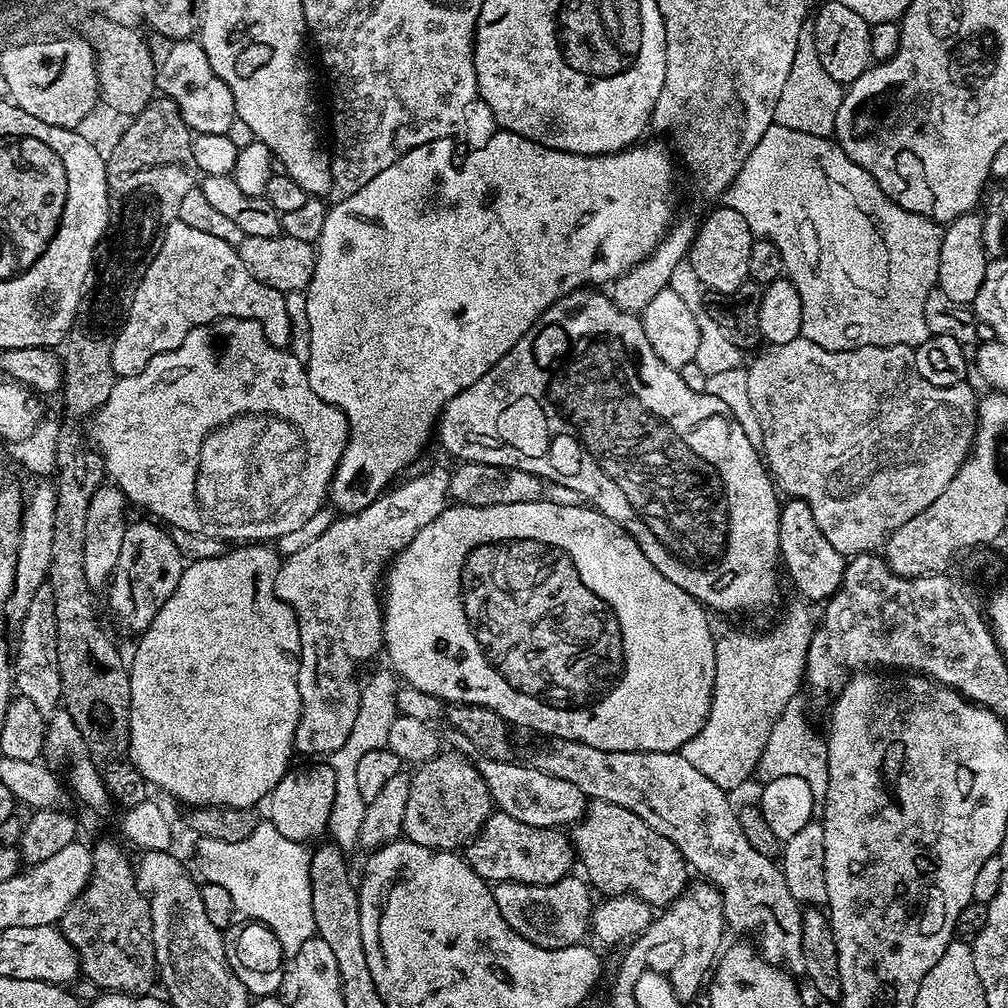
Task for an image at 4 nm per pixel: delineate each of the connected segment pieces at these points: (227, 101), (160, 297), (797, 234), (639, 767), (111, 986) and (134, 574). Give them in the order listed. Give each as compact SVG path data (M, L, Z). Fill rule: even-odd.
M156 36L150 47L156 67L156 87L167 99L176 103L181 118L193 133L225 134L236 119L234 94L230 94L230 86L214 74L210 58L206 58L206 50L199 39L170 40L167 36Z
M175 220L166 230L158 258L150 262L150 270L146 270L132 299L130 314L114 342L116 375L138 374L150 358L177 348L190 330L225 318L256 320L264 327L271 344L288 348L291 322L284 299L285 293L258 282L242 266L239 251L222 242L222 238L213 238L203 230L194 230L186 222Z
M773 123L762 134L758 146L746 158L742 170L734 178L728 191L722 197L723 203L730 209L736 210L746 218L752 234L756 238L763 238L774 242L784 259L784 271L787 279L798 290L802 298L802 330L800 335L810 342L822 346L831 352L848 352L851 348L862 346L886 346L887 344L907 344L915 346L921 344L929 336L926 326L923 307L926 305L926 296L932 288L937 287L936 275L938 274L938 258L942 246L942 228L935 220L929 220L927 216L919 216L916 212L908 212L902 206L893 202L885 192L880 189L878 182L862 166L858 166L845 154L840 145L829 137L814 137L800 130L790 130L789 127Z
M556 740L549 743L545 752L540 752L534 760L535 767L546 774L554 774L554 778L566 778L566 782L574 782L578 790L589 801L601 800L614 802L618 806L626 806L646 826L658 830L670 842L678 846L684 855L689 869L701 872L701 877L715 884L720 890L724 903L724 923L736 932L749 932L756 936L755 947L761 956L770 964L777 966L799 965L802 961L802 915L801 905L797 904L794 894L790 894L790 886L786 886L786 878L780 873L780 865L776 860L766 858L766 854L758 854L746 834L742 834L742 826L736 817L737 809L728 801L729 793L720 789L704 774L696 770L690 762L675 752L607 752L577 740Z
M100 840L91 845L92 878L84 887L84 893L62 914L58 922L66 942L72 944L76 959L80 962L82 976L100 987L101 991L122 992L130 996L149 995L158 980L156 951L153 942L153 920L148 896L136 884L135 867L112 840Z
M129 523L122 538L122 554L118 554L118 566L106 592L108 604L112 607L117 622L125 624L135 634L143 634L150 622L154 622L154 614L158 614L166 598L174 594L186 567L185 553L176 545L175 535L159 523L151 523Z

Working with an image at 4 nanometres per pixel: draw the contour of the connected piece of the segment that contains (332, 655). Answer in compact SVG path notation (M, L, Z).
M432 468L429 472L424 472L421 476L416 476L413 480L406 481L405 484L397 483L391 490L385 491L384 495L379 496L370 506L366 506L366 510L344 514L339 518L333 519L329 528L325 530L320 537L314 538L314 542L310 542L310 546L298 550L298 554L287 557L287 559L281 563L278 574L276 575L276 597L291 606L296 615L298 626L300 627L300 697L302 698L302 710L300 711L300 721L298 722L298 730L296 731L294 741L295 751L299 753L299 755L301 752L304 756L322 756L318 758L327 757L329 754L339 750L342 746L342 742L346 742L346 738L350 736L350 730L354 726L354 718L358 715L362 689L358 682L356 685L356 671L359 670L360 664L366 663L376 651L378 653L381 651L384 642L382 577L385 575L386 569L391 565L392 561L399 556L403 548L414 538L414 534L418 534L418 530L422 530L422 526L434 522L434 518L438 518L438 514L442 514L442 510L450 500L448 487L451 481L452 472L449 471L449 469Z

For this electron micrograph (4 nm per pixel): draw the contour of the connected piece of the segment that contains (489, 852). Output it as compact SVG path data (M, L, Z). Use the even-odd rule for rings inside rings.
M499 810L493 811L479 834L468 841L462 856L489 882L516 880L519 884L553 884L574 868L572 841L561 829L526 826L526 822L518 822Z

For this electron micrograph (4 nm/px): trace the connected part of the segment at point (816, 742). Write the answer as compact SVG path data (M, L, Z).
M796 704L789 705L775 722L768 736L765 748L761 752L761 758L755 768L755 775L759 777L761 783L768 783L774 778L796 777L806 780L806 786L810 788L811 794L814 795L814 804L817 808L823 807L825 794L829 789L829 764L828 764L828 746L827 741L814 732L807 718Z

